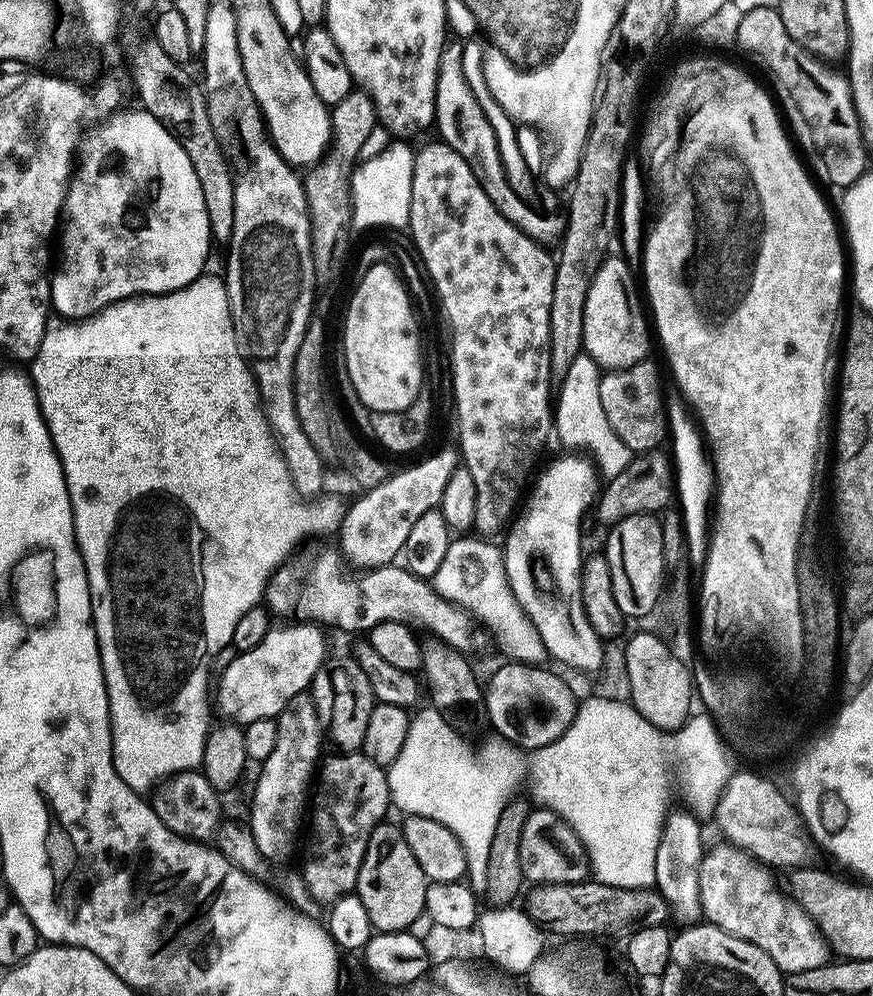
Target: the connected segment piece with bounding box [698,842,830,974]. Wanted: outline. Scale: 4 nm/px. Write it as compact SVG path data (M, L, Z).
M721 843L713 848L711 845L700 859L698 890L704 920L758 946L780 967L781 973L814 970L829 964L829 940L814 917L787 891L780 889L777 873L751 853L732 843Z

